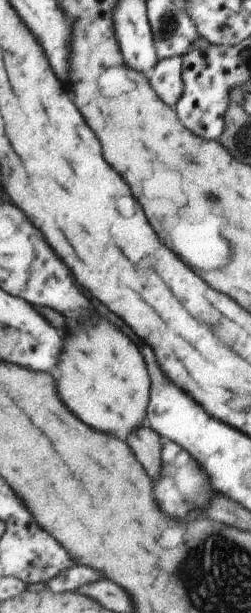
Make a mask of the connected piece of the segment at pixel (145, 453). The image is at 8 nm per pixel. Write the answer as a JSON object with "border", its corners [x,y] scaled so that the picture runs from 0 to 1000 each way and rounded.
{"border":[[[566,695],[518,708],[510,724],[542,734],[558,754],[590,760],[590,773],[606,773],[606,780],[629,780],[629,770],[637,770],[629,724],[645,724],[637,708],[598,695]]]}

